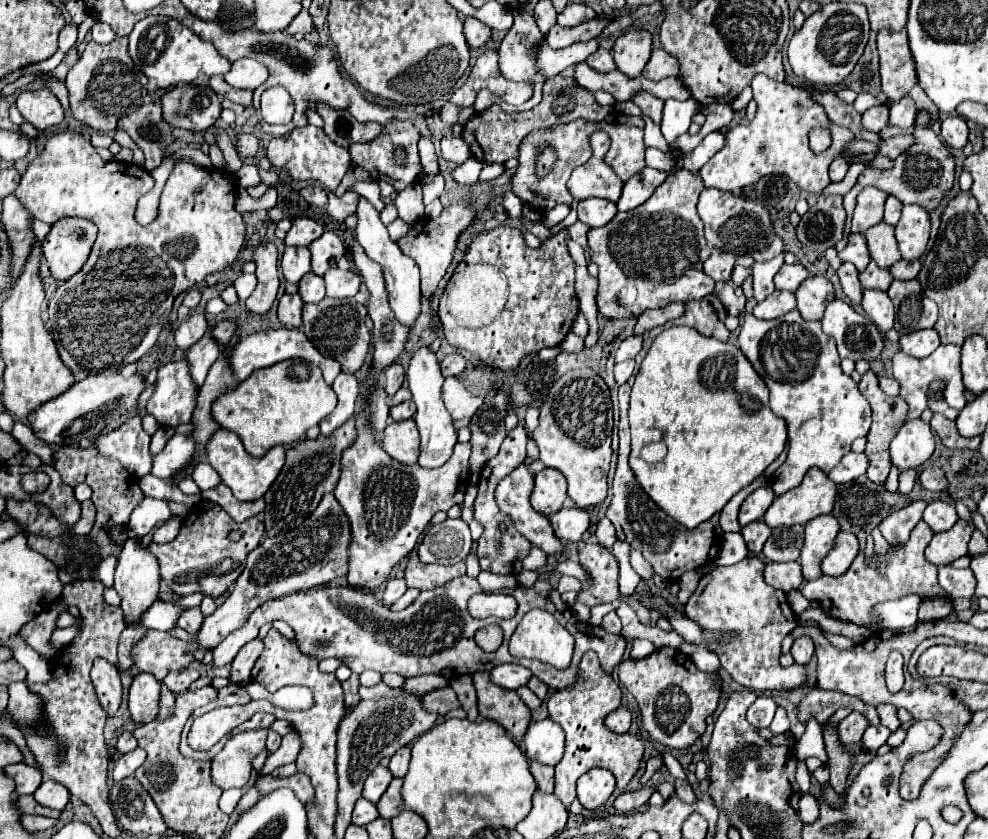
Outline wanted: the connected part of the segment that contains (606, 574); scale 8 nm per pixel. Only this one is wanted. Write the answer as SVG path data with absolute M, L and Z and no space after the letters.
M580 543L578 555L580 565L592 579L592 585L578 591L576 601L586 607L594 607L618 599L618 561L612 551L598 543Z

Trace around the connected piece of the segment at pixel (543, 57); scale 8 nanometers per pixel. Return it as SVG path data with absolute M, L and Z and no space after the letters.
M590 39L584 43L574 43L570 47L564 49L552 49L548 47L548 43L540 43L538 51L536 51L536 59L538 59L538 67L542 71L542 75L546 77L554 77L558 73L562 73L564 69L586 61L588 55L592 55L598 49L598 39Z

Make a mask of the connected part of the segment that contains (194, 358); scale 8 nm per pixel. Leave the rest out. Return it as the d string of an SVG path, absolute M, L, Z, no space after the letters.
M204 335L196 345L184 351L184 359L188 359L188 365L192 367L192 379L196 379L198 387L204 383L210 365L218 359L218 353L218 343L210 335Z

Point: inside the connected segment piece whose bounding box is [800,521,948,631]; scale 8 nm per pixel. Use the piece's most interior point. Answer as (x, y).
(904, 571)

